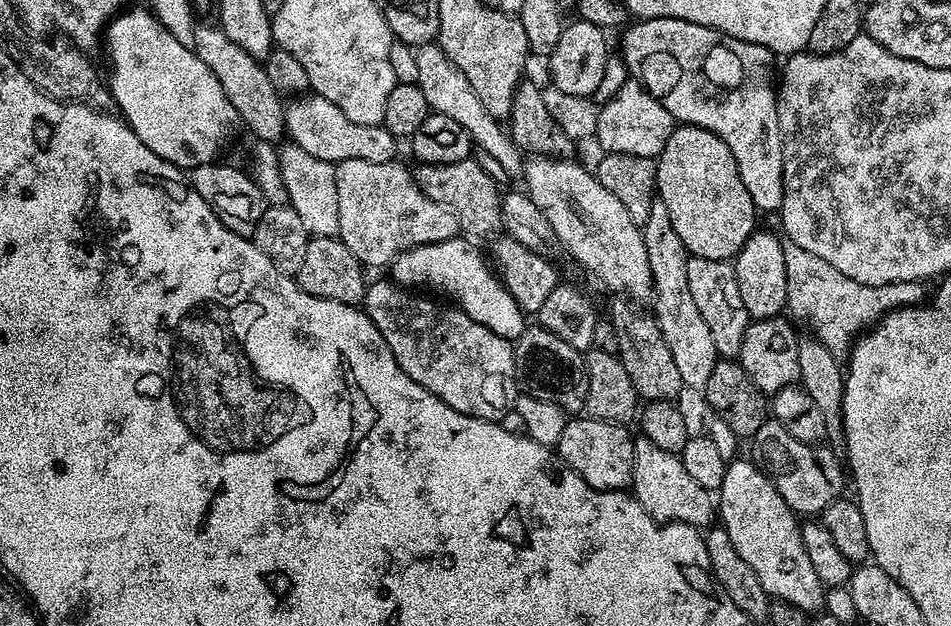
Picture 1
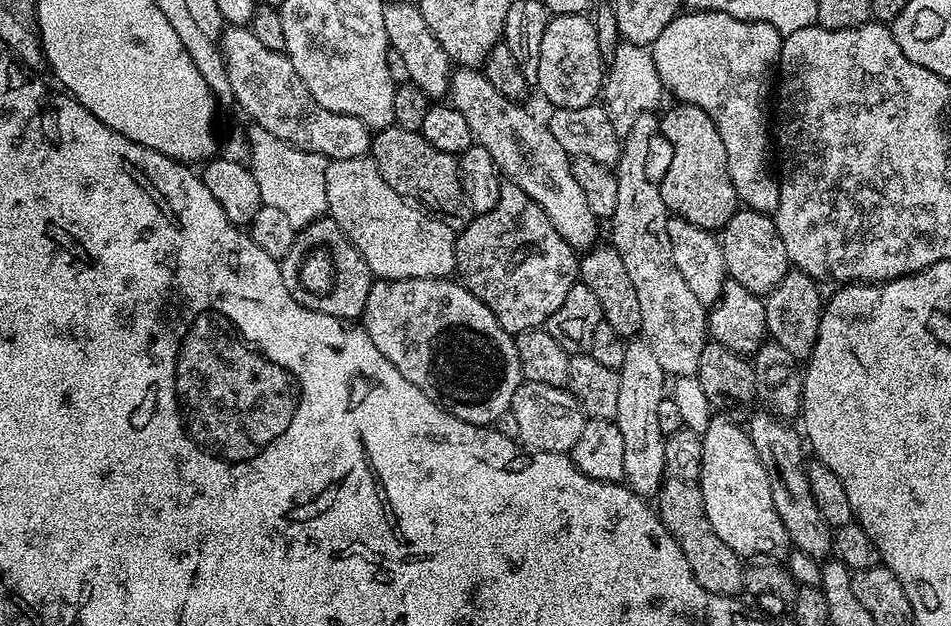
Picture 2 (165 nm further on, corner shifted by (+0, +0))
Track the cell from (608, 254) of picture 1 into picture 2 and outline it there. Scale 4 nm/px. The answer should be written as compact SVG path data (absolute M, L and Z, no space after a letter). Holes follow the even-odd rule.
M457 67L450 77L448 98L469 123L473 143L489 151L503 179L517 184L532 198L573 249L590 250L598 240L598 217L590 210L582 186L574 179L571 156L550 131L548 118L554 116L556 107L542 88L534 86L525 101L516 102L494 88L481 69Z

